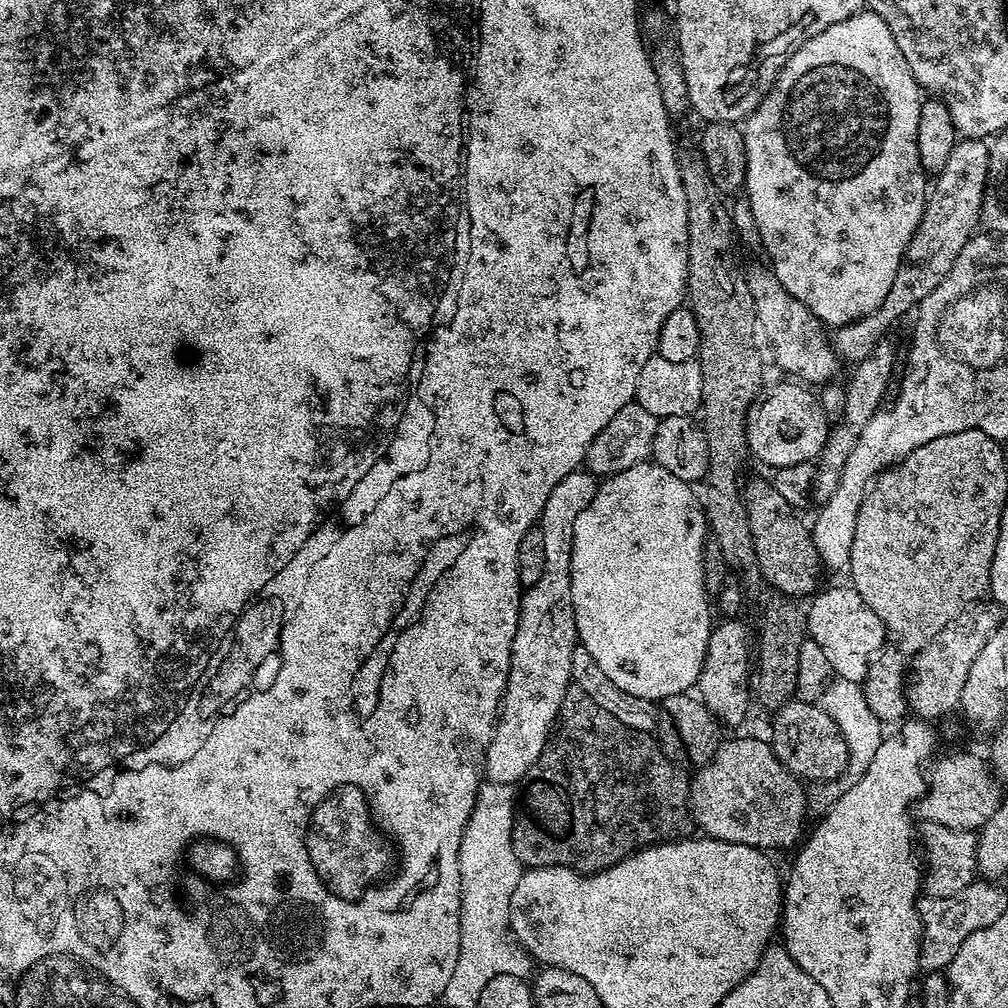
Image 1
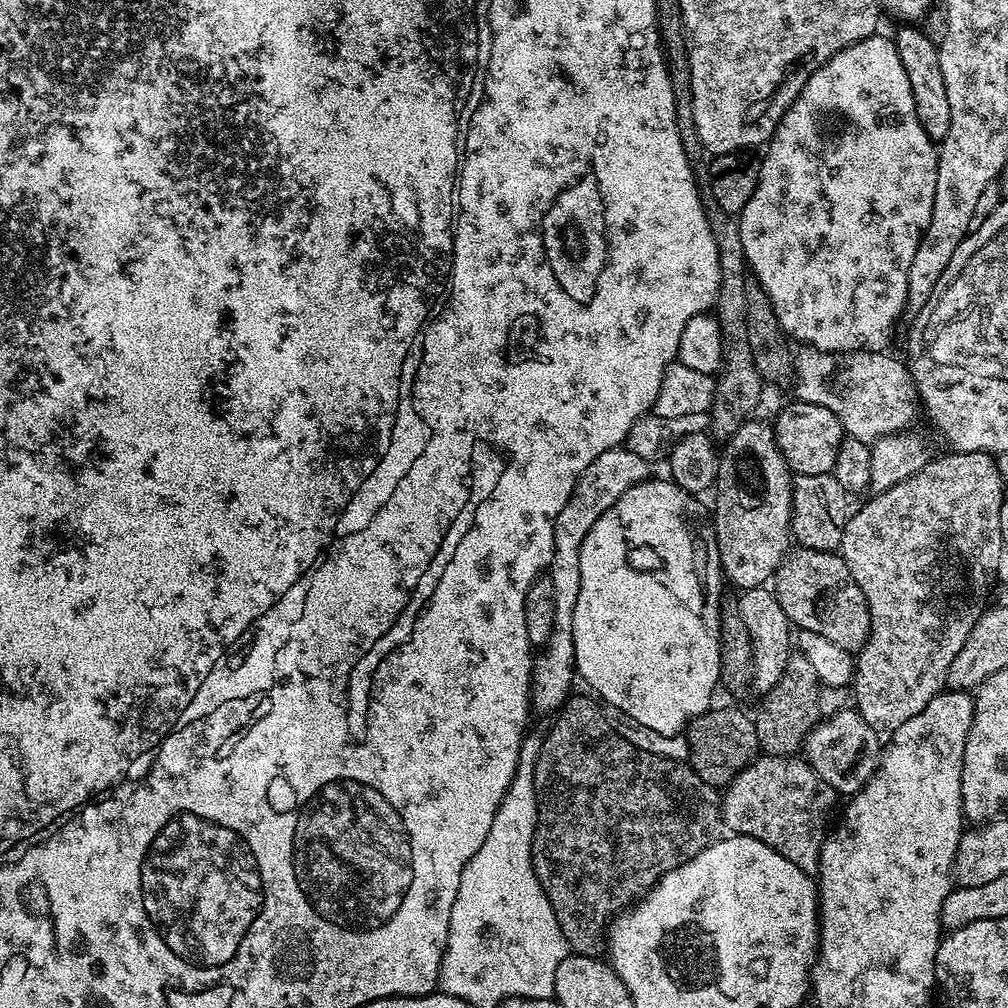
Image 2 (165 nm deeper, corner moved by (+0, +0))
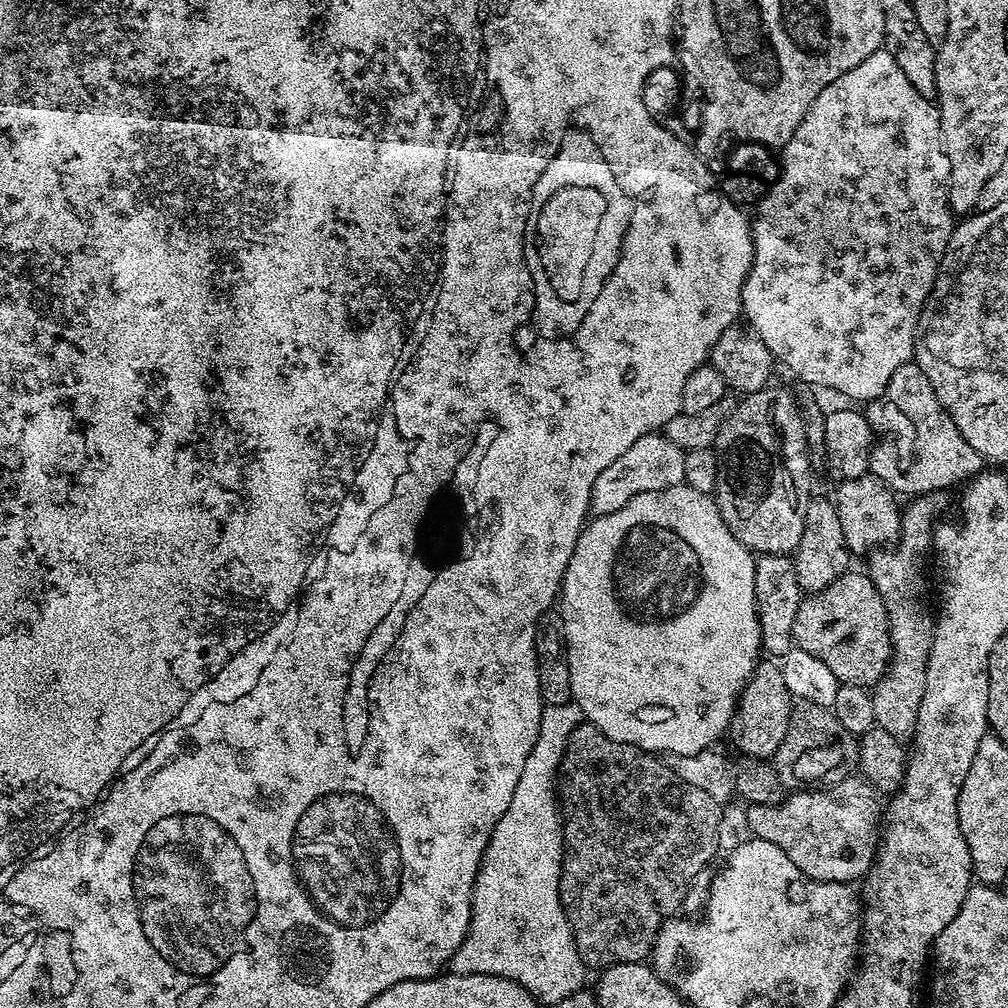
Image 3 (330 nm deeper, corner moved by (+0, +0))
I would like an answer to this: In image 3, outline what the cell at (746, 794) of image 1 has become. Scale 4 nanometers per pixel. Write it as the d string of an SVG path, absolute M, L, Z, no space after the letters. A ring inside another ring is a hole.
M853 774L849 780L840 780L836 784L836 792L828 788L825 792L808 792L812 790L796 790L780 804L754 804L747 810L748 828L753 837L758 840L771 842L778 846L802 874L818 882L834 882L835 884L851 885L852 880L867 877L872 863L876 861L876 849L882 821L886 815L886 800L870 781Z

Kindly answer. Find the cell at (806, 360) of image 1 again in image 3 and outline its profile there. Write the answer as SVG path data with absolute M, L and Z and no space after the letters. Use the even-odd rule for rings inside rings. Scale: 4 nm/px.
M915 362L904 364L894 372L883 397L867 405L866 415L872 424L873 433L879 437L878 443L872 449L871 475L878 477L887 488L891 488L901 497L924 498L932 494L928 492L935 488L950 487L959 476L975 478L985 471L985 457L980 456L978 450L974 450L974 446L966 442L966 438L962 438L958 426L954 426L950 414L942 406L934 386L930 386L930 378L926 378L926 374Z

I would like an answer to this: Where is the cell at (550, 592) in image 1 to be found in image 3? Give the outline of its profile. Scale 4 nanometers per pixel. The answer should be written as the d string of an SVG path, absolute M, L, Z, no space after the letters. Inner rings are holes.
M664 434L643 436L606 468L600 475L596 489L592 491L591 511L596 516L605 516L614 510L622 510L630 498L638 494L646 494L650 490L666 490L670 486L684 483L684 475L688 466L686 452L670 442Z

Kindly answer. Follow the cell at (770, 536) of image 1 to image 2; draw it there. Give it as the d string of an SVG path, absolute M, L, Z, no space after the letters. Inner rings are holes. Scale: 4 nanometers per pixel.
M801 546L793 547L776 568L774 591L778 598L778 606L782 606L789 624L800 632L822 634L822 638L830 638L834 646L842 646L842 650L853 654L859 653L864 643L868 641L870 634L868 603L862 590L858 590L858 582L854 582L846 562L835 551L818 552Z

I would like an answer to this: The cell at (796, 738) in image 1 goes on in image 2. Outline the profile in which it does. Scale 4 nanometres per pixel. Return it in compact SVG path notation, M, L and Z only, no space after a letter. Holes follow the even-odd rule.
M849 710L821 719L810 734L804 739L802 749L803 759L816 771L818 778L826 782L841 797L855 796L862 786L866 786L869 778L876 773L880 766L882 755L881 733L869 726L859 711Z

